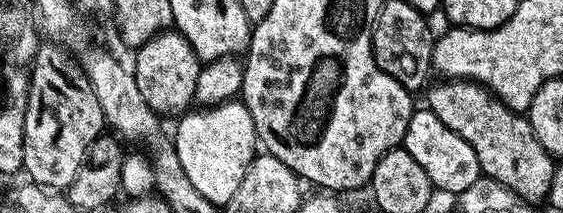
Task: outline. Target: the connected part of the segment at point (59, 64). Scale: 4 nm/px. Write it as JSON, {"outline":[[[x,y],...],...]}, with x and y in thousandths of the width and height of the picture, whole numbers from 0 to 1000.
{"outline":[[[73,207],[50,371],[41,789],[41,808],[50,812],[48,845],[94,897],[119,892],[131,822],[139,822],[149,779],[149,742],[156,732],[167,653],[179,638],[187,606],[174,446],[167,446],[140,300],[108,216]]]}

